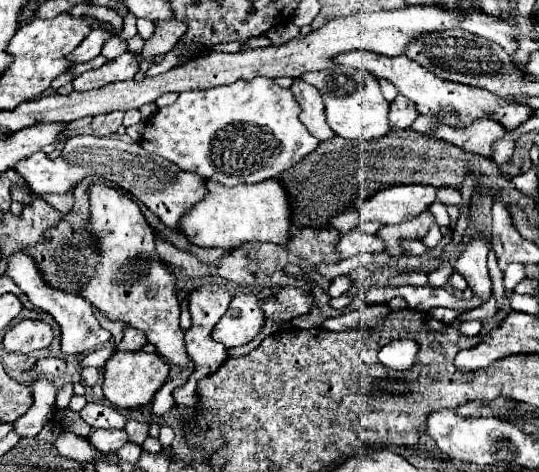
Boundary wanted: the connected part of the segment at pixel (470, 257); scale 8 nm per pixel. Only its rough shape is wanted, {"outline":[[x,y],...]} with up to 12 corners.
{"outline":[[466,244],[454,262],[482,304],[492,298],[488,244]]}

